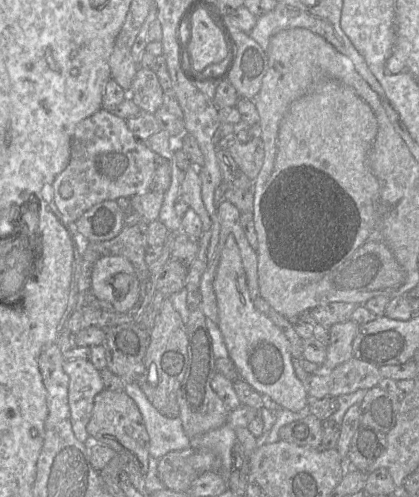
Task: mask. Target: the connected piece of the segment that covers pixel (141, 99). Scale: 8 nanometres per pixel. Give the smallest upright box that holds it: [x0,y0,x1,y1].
[126,67,164,114]

